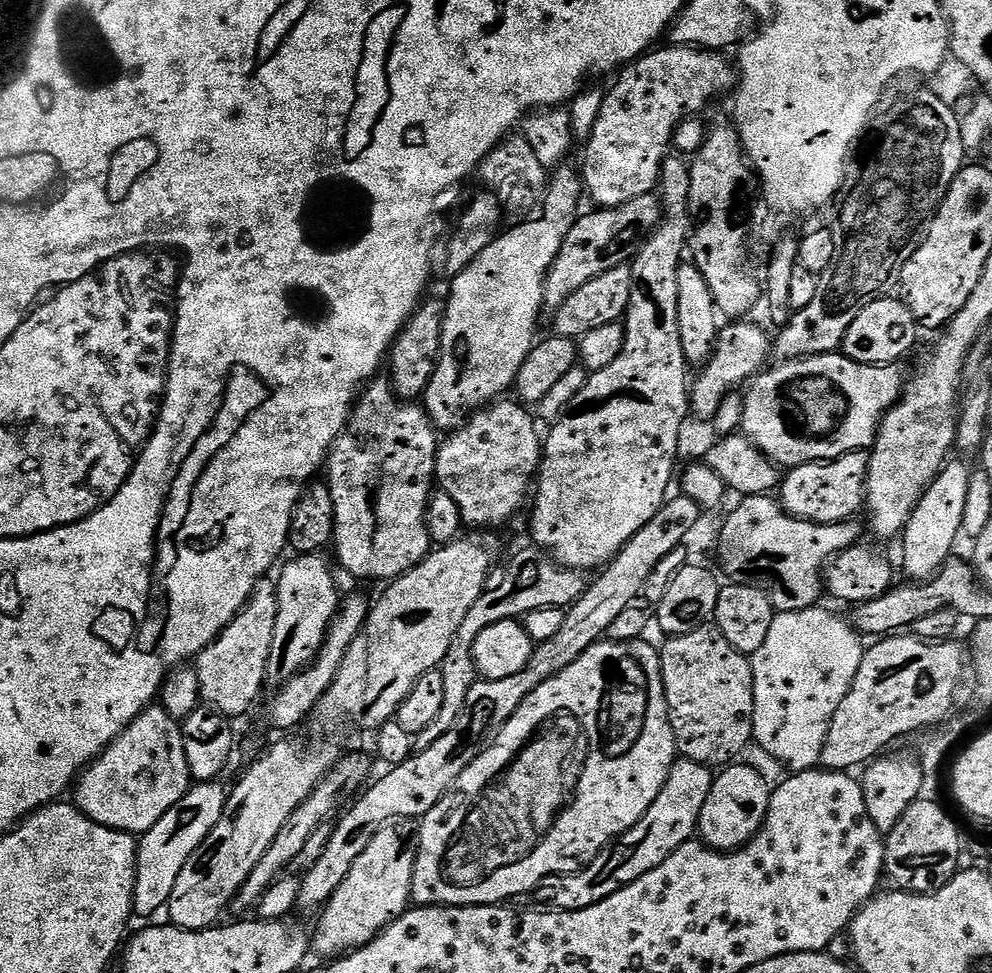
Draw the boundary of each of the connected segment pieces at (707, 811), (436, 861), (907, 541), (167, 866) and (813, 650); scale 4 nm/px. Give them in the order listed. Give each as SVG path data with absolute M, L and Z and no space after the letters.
M733 763L715 777L712 789L702 806L698 836L709 848L718 852L735 852L758 834L770 806L772 788L764 776L748 764Z
M603 639L590 646L566 670L554 674L542 682L514 710L510 719L502 725L500 733L485 748L483 754L474 758L466 770L453 782L447 794L419 821L420 845L412 875L412 900L420 906L451 906L463 908L478 904L493 906L512 902L515 896L527 897L547 876L564 876L568 872L581 872L592 859L604 851L613 840L628 832L650 810L654 798L668 780L672 765L678 759L676 739L672 733L672 719L668 717L668 703L660 673L660 654L647 644L647 639L614 642Z
M954 458L945 464L908 519L902 533L902 566L907 579L918 582L932 579L953 555L954 544L962 534L962 517L972 473L971 466L966 463L965 459Z
M200 782L195 786L189 787L187 794L176 803L148 832L139 837L136 845L136 885L134 886L134 898L132 899L132 911L137 917L152 916L155 912L163 913L168 906L168 899L174 890L174 882L178 882L178 874L182 874L182 866L190 862L190 854L206 842L210 830L218 826L218 822L224 813L224 807L228 801L228 792L220 782Z
M823 606L797 612L777 612L770 622L770 634L766 634L766 642L762 642L762 646L758 646L758 650L750 656L754 678L752 738L755 747L773 756L778 763L789 764L793 773L815 769L820 764L822 746L832 725L834 710L842 706L842 698L846 698L858 674L858 666L862 666L865 651L865 641L851 623L845 617L843 620L827 612Z

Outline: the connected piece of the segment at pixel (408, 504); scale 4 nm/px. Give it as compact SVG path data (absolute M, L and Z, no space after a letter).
M376 378L361 391L348 425L332 445L326 461L326 483L334 498L336 535L334 549L339 567L350 570L357 580L391 582L421 564L433 551L426 530L428 500L434 491L436 475L437 429L419 403L401 400L387 379Z

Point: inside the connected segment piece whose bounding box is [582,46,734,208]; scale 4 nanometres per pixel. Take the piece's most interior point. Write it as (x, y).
(635, 129)

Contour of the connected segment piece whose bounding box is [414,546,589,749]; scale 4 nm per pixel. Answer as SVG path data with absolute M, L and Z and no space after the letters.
M527 546L508 564L504 577L484 589L484 593L470 606L466 618L462 618L462 626L458 626L458 634L454 634L454 642L450 642L450 650L446 650L446 658L440 664L444 699L442 710L438 710L438 718L434 718L431 730L420 732L414 737L417 749L429 748L438 742L441 734L449 732L458 722L462 710L466 706L466 698L470 690L478 682L478 673L474 666L474 642L478 642L478 634L482 630L494 626L503 620L514 620L529 616L534 610L543 608L572 607L572 604L587 590L589 581L585 573L575 568L564 568L557 564L542 548Z

